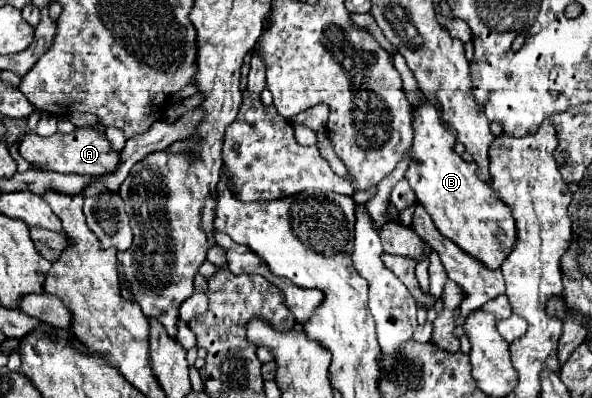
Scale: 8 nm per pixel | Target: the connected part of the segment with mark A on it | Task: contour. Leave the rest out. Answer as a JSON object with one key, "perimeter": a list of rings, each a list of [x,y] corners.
{"perimeter":[[[82,127],[74,129],[68,135],[54,133],[52,137],[40,137],[36,133],[26,135],[24,141],[20,143],[20,155],[32,163],[40,165],[42,169],[56,171],[56,173],[78,173],[78,175],[88,175],[88,177],[104,177],[116,171],[120,165],[120,151],[114,151],[112,145],[108,143],[104,133],[98,133],[92,127]]]}

